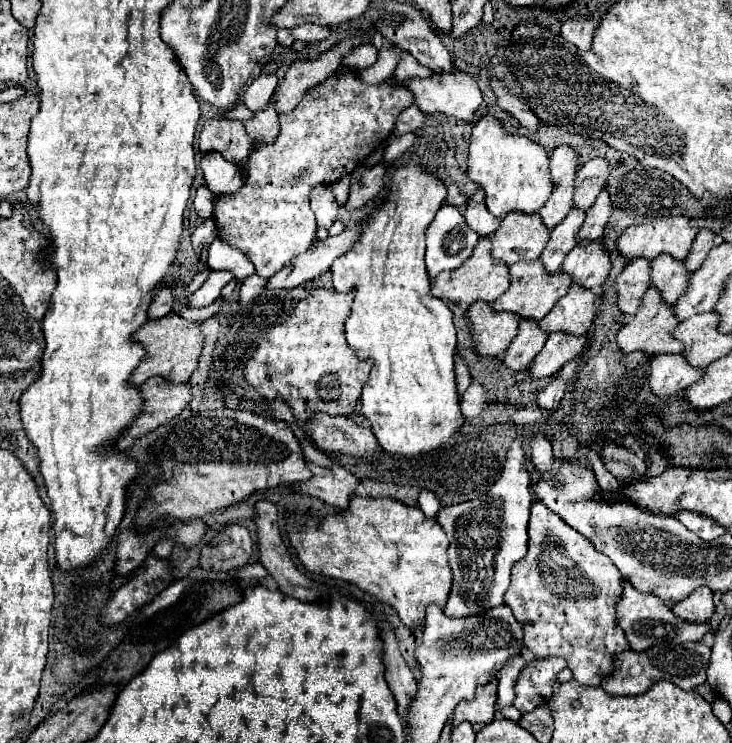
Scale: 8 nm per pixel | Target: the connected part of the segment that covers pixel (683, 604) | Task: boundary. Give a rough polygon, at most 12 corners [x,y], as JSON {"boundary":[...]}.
{"boundary":[[710,589],[672,605],[688,623],[708,623],[714,615]]}

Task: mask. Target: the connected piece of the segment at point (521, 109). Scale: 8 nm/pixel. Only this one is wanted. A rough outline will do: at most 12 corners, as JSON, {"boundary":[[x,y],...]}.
{"boundary":[[490,79],[498,107],[536,131],[540,121],[500,79]]}

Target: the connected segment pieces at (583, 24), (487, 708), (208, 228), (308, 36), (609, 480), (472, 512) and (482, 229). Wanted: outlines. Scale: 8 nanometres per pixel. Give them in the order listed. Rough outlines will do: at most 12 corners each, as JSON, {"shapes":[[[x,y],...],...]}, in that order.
{"shapes":[[[572,17],[560,33],[578,49],[588,49],[596,25],[592,17]],[[496,679],[456,705],[452,727],[494,721]],[[204,219],[192,233],[194,251],[216,239],[214,221]],[[304,23],[292,27],[292,37],[314,43],[330,35],[326,27]],[[597,452],[587,458],[600,487],[619,492],[622,484],[605,468]],[[522,441],[474,501],[442,507],[454,573],[444,613],[504,603],[526,555]],[[478,189],[466,209],[466,223],[484,235],[496,233],[500,219],[488,213]]]}

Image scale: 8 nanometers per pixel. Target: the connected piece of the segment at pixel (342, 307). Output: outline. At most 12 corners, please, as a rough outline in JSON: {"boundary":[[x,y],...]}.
{"boundary":[[316,289],[244,379],[298,421],[350,415],[370,373],[346,343],[354,291]]}

